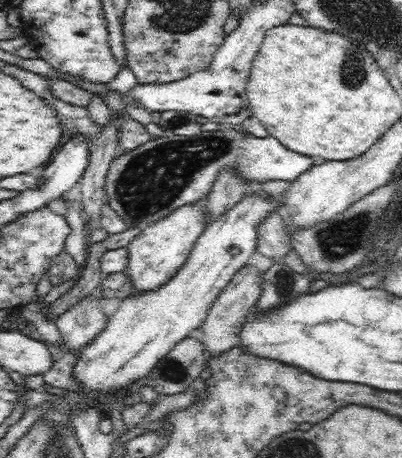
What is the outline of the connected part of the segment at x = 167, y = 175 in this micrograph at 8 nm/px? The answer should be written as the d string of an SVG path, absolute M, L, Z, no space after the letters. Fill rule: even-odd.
M225 127L221 130L200 131L196 136L154 137L146 144L130 150L110 162L110 171L106 180L106 195L108 205L118 213L127 227L140 227L143 229L154 224L177 208L196 201L204 201L205 196L212 190L220 172L237 174L243 182L268 180L296 181L298 176L309 170L314 164L312 157L302 156L285 148L276 138L256 138L236 128Z

